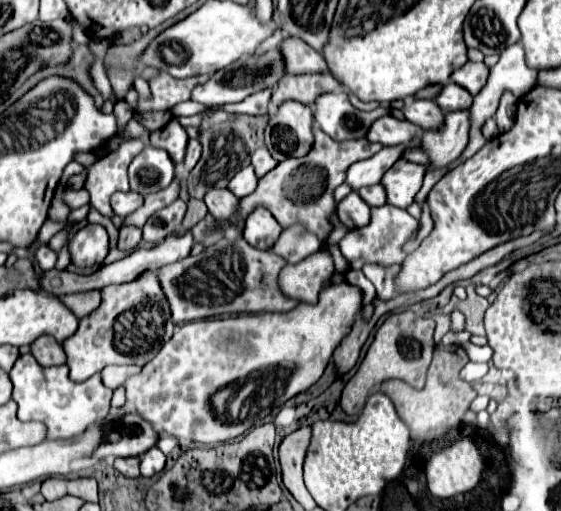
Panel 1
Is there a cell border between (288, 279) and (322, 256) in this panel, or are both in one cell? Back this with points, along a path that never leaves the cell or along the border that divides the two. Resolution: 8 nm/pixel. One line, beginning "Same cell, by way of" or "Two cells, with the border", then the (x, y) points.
Same cell, by way of (306, 266)

